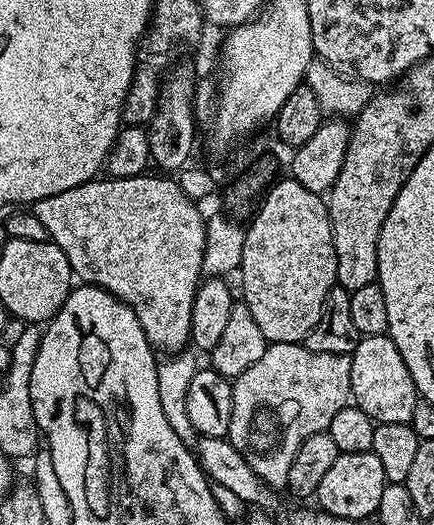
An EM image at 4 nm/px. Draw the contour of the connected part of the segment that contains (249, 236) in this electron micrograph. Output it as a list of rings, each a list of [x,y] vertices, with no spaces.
[[[291,176],[279,177],[265,191],[261,199],[262,207],[254,214],[254,219],[246,226],[244,236],[244,256],[240,267],[242,274],[241,301],[256,319],[260,332],[264,332],[267,343],[301,343],[312,332],[316,320],[320,320],[320,308],[324,308],[324,296],[337,283],[336,244],[332,244],[332,224],[330,207],[323,195],[304,188]]]

